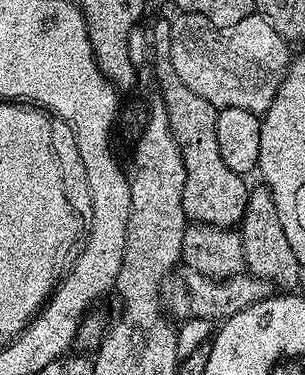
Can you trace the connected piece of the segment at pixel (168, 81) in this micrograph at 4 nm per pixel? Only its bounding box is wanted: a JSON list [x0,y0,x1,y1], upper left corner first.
[149,19,249,229]

